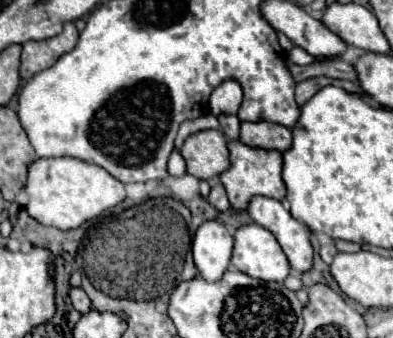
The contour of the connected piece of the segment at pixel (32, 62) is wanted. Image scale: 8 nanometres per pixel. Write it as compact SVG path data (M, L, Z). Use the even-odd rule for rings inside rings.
M67 22L59 36L53 36L45 42L33 42L33 40L25 42L23 54L21 54L21 70L19 70L21 78L29 80L33 74L53 66L59 56L73 50L73 46L77 44L77 38L79 38L79 32L75 24Z

